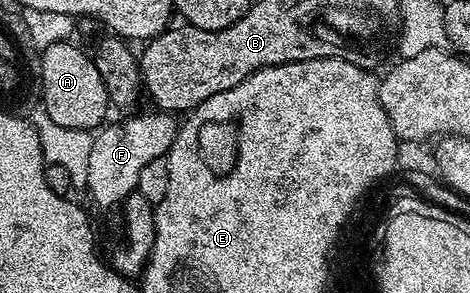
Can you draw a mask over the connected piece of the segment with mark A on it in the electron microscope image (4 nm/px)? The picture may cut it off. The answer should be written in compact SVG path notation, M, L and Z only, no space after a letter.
M73 40L54 42L41 50L42 57L42 101L41 108L60 127L94 131L107 120L106 109L111 108L108 92L100 77L93 56L85 53Z

